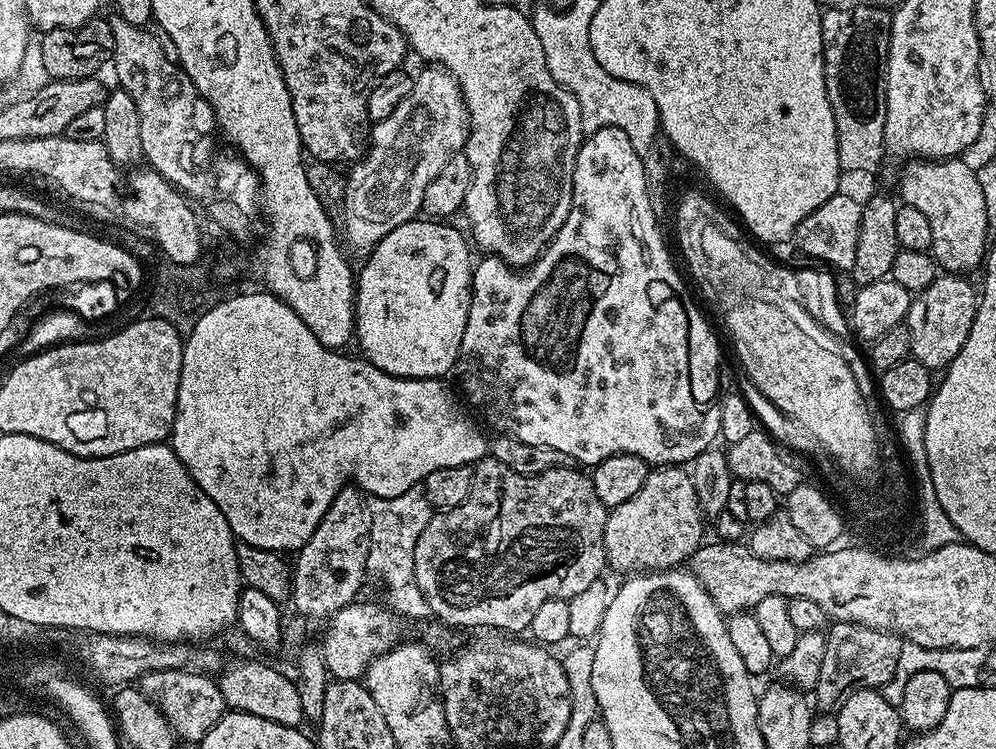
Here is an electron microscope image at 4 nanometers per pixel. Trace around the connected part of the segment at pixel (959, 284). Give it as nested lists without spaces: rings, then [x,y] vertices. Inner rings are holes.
[[[940,274],[926,290],[915,293],[906,321],[912,343],[911,359],[933,370],[943,370],[958,358],[966,338],[970,338],[978,303],[977,285],[975,288],[968,280],[971,279],[960,274]]]

